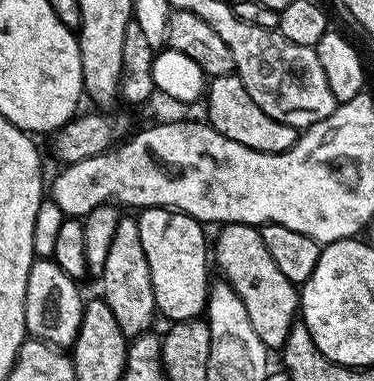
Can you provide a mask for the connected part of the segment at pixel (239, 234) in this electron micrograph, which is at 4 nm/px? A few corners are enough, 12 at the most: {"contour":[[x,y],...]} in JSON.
{"contour":[[224,225],[213,262],[253,332],[282,351],[301,310],[254,226]]}

